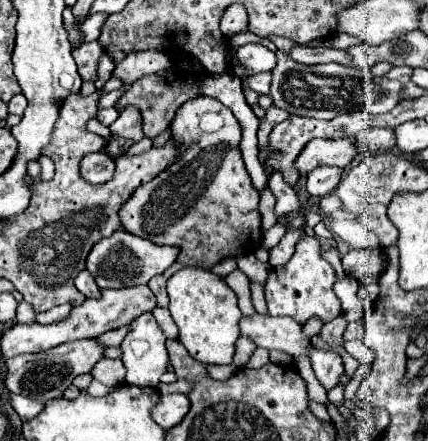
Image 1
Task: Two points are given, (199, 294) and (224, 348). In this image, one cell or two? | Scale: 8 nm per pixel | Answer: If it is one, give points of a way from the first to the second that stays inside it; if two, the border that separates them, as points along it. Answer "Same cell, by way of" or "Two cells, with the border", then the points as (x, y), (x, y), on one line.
Same cell, by way of (208, 316)

